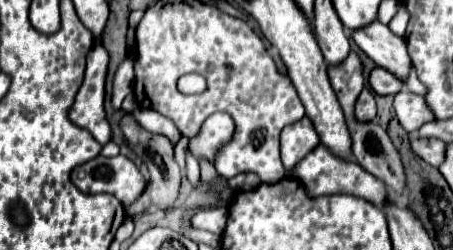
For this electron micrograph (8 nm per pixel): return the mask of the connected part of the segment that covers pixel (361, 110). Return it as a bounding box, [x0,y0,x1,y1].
[356,88,376,122]

